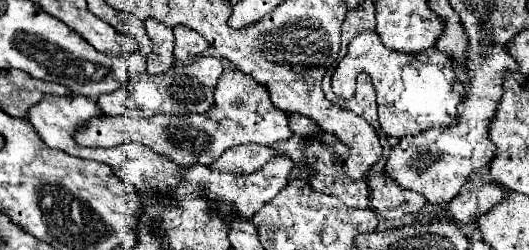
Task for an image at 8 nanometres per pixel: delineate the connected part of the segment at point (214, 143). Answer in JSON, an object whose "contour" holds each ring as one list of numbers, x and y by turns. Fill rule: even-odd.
{"contour":[[225,71,215,87,215,103,211,105,211,111,203,115,155,115,151,119,97,115,91,123,83,123,83,127,75,131,75,141,81,147,117,147,133,141,165,155,173,163,179,163,179,167,191,167,193,163,211,165,225,149,241,143,271,145,287,141,291,135,293,131,289,129,287,115,273,107,263,85,247,73]]}

